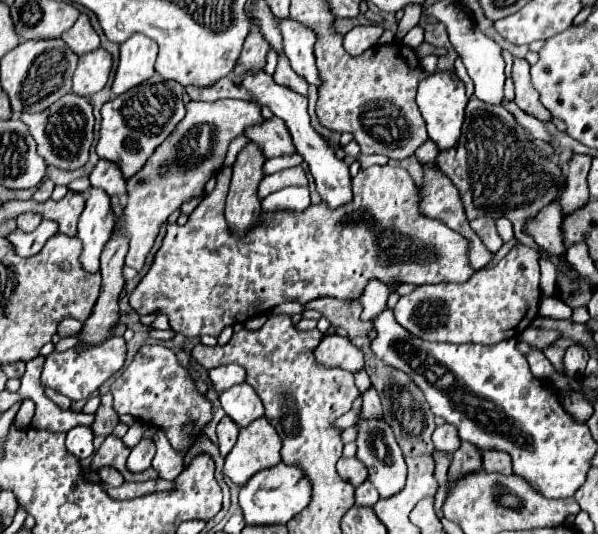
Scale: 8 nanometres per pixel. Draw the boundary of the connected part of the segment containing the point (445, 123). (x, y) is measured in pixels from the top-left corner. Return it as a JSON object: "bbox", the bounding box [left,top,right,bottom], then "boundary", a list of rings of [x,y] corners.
{"bbox":[416,71,468,151],"boundary":[[[436,71],[420,83],[416,101],[418,101],[418,107],[420,107],[420,113],[422,113],[424,121],[428,125],[430,139],[438,145],[440,151],[452,149],[460,139],[462,123],[464,123],[464,109],[466,109],[466,103],[468,103],[464,83],[456,77],[456,73]]]}

